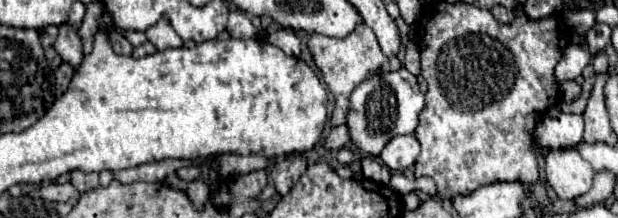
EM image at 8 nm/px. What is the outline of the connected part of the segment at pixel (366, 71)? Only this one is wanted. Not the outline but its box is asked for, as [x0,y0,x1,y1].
[308,22,386,126]

